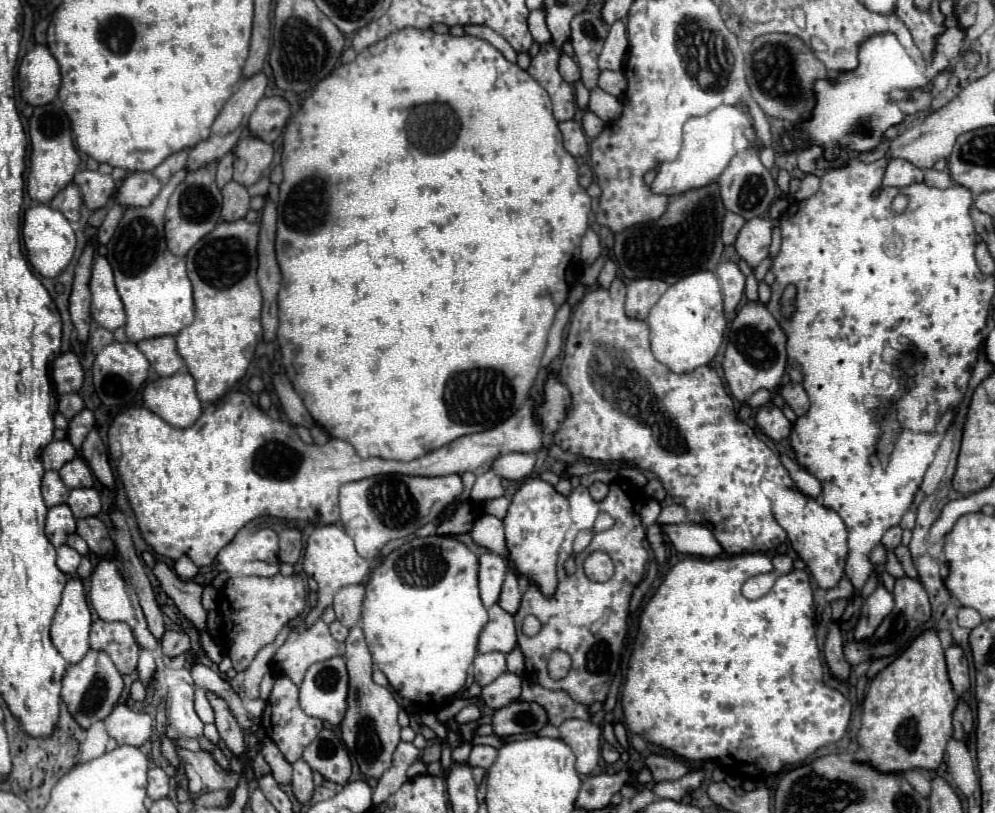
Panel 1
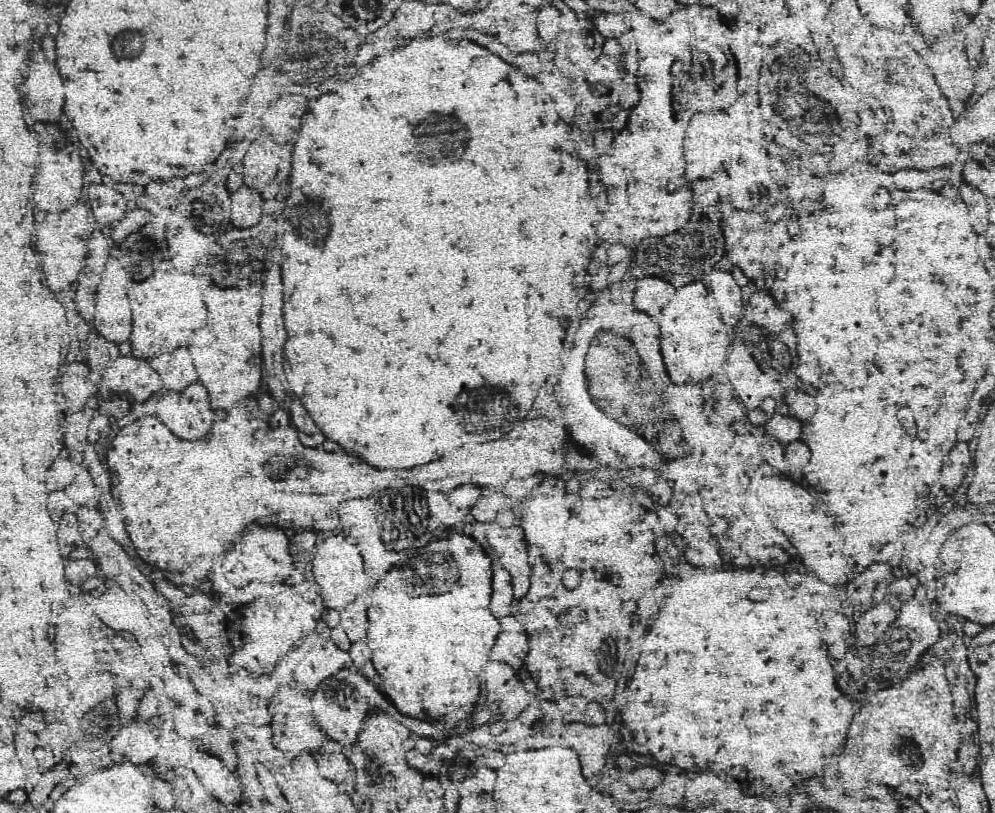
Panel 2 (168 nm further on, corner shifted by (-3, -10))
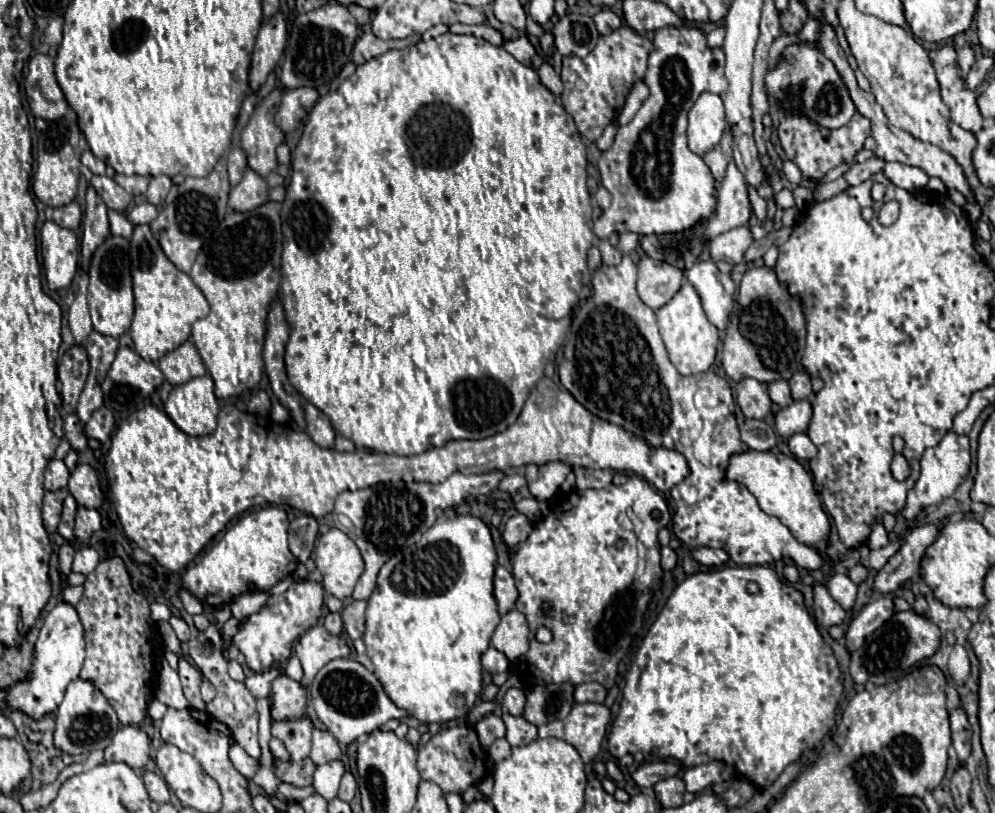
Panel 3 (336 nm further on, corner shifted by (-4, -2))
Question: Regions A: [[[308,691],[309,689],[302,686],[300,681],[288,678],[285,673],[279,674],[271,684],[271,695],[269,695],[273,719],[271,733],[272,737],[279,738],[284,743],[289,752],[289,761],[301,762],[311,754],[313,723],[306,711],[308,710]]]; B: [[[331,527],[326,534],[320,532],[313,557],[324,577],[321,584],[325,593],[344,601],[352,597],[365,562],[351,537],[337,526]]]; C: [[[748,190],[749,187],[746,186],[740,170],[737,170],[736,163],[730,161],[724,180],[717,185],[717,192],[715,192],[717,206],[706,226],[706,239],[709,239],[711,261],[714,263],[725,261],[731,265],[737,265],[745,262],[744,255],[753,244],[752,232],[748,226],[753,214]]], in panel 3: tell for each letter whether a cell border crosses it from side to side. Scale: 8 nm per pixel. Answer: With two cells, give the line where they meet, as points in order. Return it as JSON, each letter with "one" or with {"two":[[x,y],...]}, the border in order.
{"A":{"two":[[306,716],[298,719],[273,721]]},"B":"one","C":{"two":[[747,225],[739,225],[728,229],[709,239]]}}

